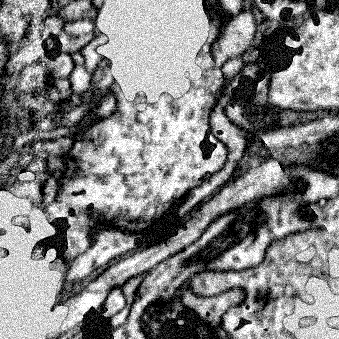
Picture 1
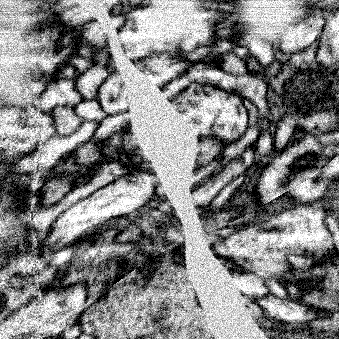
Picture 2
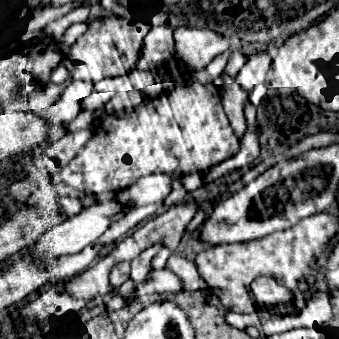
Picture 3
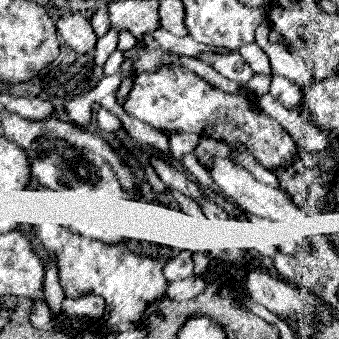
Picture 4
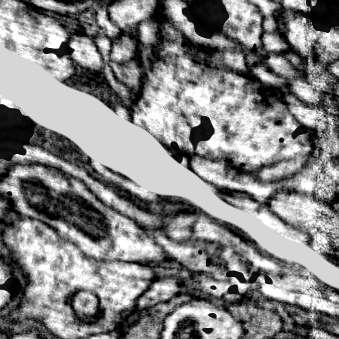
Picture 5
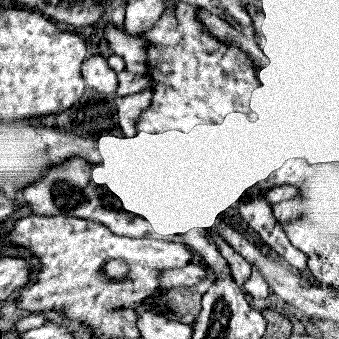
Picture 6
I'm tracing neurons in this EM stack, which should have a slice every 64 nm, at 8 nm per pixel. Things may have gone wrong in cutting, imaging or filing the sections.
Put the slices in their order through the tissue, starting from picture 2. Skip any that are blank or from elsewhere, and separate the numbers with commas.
2, 4, 3, 5, 6, 1

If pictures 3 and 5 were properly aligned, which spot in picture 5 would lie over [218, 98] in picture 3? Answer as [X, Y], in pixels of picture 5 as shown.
[147, 74]

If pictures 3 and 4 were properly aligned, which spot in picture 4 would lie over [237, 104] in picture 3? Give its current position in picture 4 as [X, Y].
[123, 69]

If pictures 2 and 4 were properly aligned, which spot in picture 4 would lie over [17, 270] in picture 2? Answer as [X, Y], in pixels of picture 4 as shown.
[322, 258]

